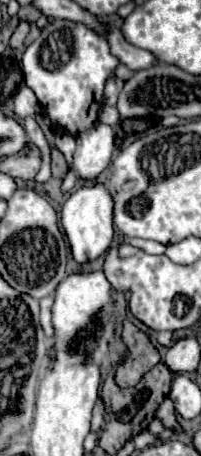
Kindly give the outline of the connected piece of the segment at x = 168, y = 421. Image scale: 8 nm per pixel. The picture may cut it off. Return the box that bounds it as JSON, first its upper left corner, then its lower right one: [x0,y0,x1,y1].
[155,397,177,429]

